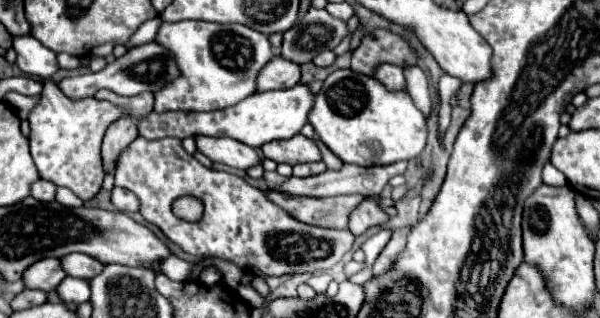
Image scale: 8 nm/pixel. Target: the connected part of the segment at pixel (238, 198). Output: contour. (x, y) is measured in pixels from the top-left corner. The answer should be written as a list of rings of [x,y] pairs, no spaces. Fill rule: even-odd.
[[[136,138],[124,152],[124,158],[120,158],[114,182],[116,186],[132,190],[140,198],[140,214],[150,224],[158,226],[162,234],[186,254],[228,260],[244,272],[258,270],[262,276],[324,272],[338,264],[354,244],[354,234],[350,230],[296,222],[296,218],[276,206],[264,192],[250,186],[244,178],[208,170],[182,148],[180,138],[164,138],[160,142],[144,142],[144,138]],[[180,196],[192,196],[204,204],[198,222],[186,222],[172,214],[172,202]]]

